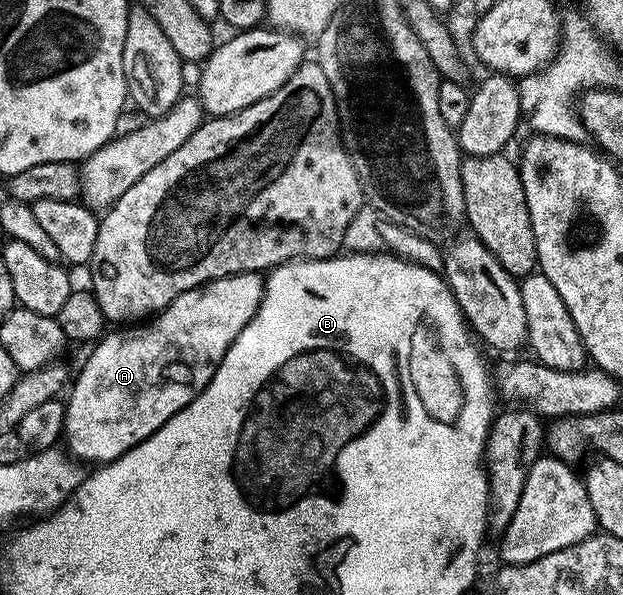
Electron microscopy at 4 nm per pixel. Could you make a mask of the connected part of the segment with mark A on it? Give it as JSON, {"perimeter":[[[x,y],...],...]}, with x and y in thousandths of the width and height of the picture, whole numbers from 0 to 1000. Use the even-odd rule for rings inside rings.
{"perimeter":[[[393,455],[392,459],[379,459],[366,466],[353,466],[352,469],[342,469],[339,476],[326,476],[323,482],[310,482],[295,492],[289,492],[289,499],[278,503],[262,523],[255,523],[252,529],[246,531],[239,539],[230,541],[226,546],[215,546],[207,553],[183,553],[183,558],[178,555],[175,560],[165,561],[164,568],[156,571],[156,575],[143,585],[143,590],[146,588],[144,598],[140,600],[138,612],[127,620],[125,632],[122,632],[120,637],[117,632],[116,649],[109,657],[112,671],[108,669],[104,672],[104,756],[111,760],[120,773],[130,775],[133,780],[162,782],[178,778],[186,768],[205,761],[205,755],[225,748],[225,741],[231,741],[250,721],[257,721],[291,684],[302,682],[303,677],[337,645],[340,634],[347,627],[347,620],[353,613],[353,607],[360,607],[360,593],[366,593],[372,573],[379,573],[379,566],[385,566],[392,546],[398,546],[398,539],[404,539],[404,533],[413,526],[414,514],[421,504],[421,494],[425,491],[427,479],[422,464],[413,455]]]}

